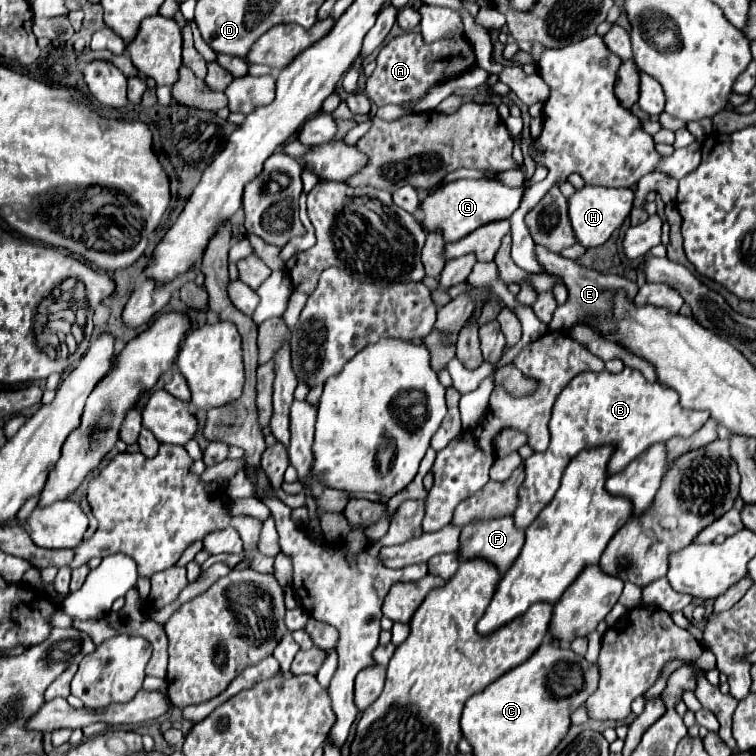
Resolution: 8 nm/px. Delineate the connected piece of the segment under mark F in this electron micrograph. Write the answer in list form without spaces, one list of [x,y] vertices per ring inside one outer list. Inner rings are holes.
[[[495,517],[471,521],[461,531],[461,559],[485,557],[499,567],[501,575],[519,557],[525,543],[525,531],[515,527],[513,517]]]

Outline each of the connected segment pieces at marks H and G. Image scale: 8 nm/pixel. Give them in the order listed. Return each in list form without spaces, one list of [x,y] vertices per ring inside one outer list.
[[[585,185],[573,197],[569,197],[569,221],[571,221],[571,229],[575,233],[577,243],[581,243],[587,249],[603,245],[613,235],[613,231],[619,229],[623,225],[623,221],[629,217],[631,207],[633,207],[633,191],[631,189]]]
[[[469,179],[451,181],[423,199],[423,205],[421,205],[421,211],[425,215],[423,227],[427,231],[443,229],[445,241],[459,241],[459,237],[465,237],[467,233],[473,233],[475,229],[487,223],[509,219],[513,211],[519,207],[523,193],[525,193],[525,187],[509,187],[497,179],[493,181],[469,181]]]

